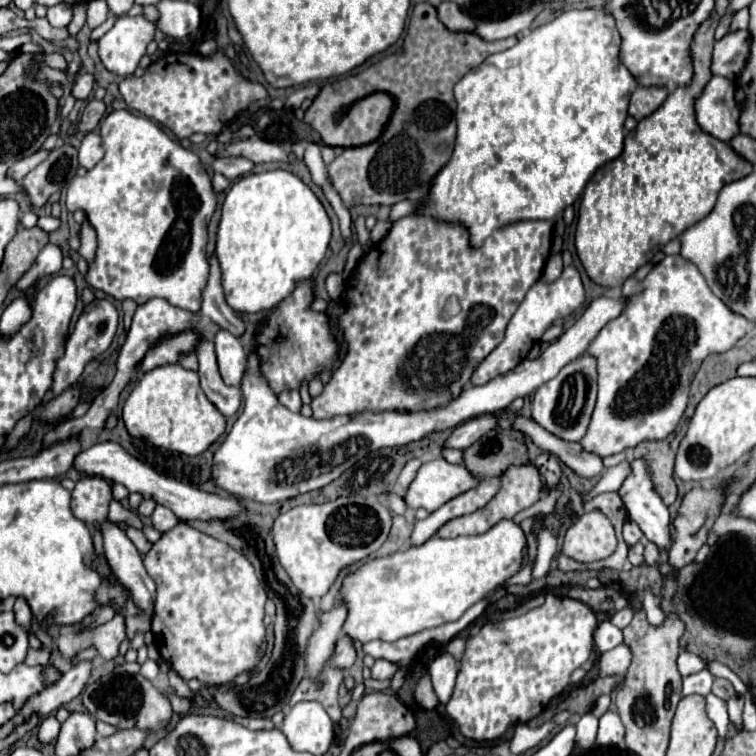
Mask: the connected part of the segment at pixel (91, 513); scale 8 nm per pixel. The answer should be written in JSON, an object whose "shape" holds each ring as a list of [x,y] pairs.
{"shape":[[[84,477],[72,491],[72,513],[86,525],[100,529],[108,521],[108,503],[112,499],[110,483],[102,477]]]}

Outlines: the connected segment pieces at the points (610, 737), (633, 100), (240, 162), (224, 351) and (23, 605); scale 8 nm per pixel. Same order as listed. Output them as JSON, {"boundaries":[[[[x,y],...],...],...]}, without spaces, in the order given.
{"boundaries":[[[[606,711],[600,717],[600,727],[598,727],[598,737],[596,741],[600,745],[618,745],[624,741],[624,725],[620,721],[620,715],[616,711]]],[[[638,87],[630,95],[630,105],[628,105],[628,115],[632,115],[636,121],[648,117],[654,113],[664,99],[668,97],[668,89],[664,87]]],[[[222,157],[222,159],[214,159],[214,171],[226,175],[228,179],[238,179],[246,173],[250,173],[254,169],[254,163],[250,159],[244,157]]],[[[220,329],[214,337],[214,345],[216,345],[218,367],[224,383],[234,387],[240,385],[240,379],[246,369],[246,351],[242,343],[236,337],[232,337],[232,333]]],[[[18,597],[16,599],[16,605],[14,605],[14,613],[16,613],[16,621],[20,625],[24,625],[26,629],[30,629],[30,619],[32,619],[32,611],[30,611],[30,605],[24,597]]]]}

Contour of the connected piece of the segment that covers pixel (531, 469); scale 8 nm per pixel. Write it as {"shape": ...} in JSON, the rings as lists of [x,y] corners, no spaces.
{"shape":[[[526,463],[526,465],[512,465],[504,471],[504,481],[502,481],[502,489],[496,493],[496,497],[482,509],[456,517],[448,523],[444,523],[436,537],[444,537],[444,539],[454,539],[460,535],[480,535],[486,533],[488,529],[492,529],[498,521],[502,519],[512,519],[516,513],[520,513],[522,509],[528,509],[530,505],[534,505],[540,499],[540,491],[542,491],[542,481],[540,481],[540,473],[536,469],[536,465]]]}

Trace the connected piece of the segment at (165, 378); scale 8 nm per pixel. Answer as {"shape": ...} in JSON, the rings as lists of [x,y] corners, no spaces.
{"shape":[[[178,363],[160,365],[146,371],[128,395],[122,419],[132,437],[146,439],[154,447],[196,457],[204,453],[226,431],[226,417],[208,401],[198,383],[198,373]]]}

